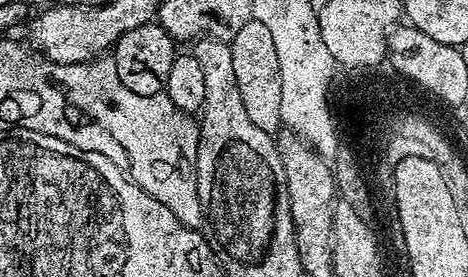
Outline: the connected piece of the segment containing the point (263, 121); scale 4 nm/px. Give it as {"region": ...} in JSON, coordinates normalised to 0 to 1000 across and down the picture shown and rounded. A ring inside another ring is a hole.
{"region":[[[538,72],[519,94],[489,155],[496,166],[502,296],[509,300],[511,339],[517,343],[526,408],[553,469],[577,484],[590,480],[588,469],[594,462],[605,397],[609,397],[609,372],[603,354],[596,213],[577,105],[568,90]]]}

